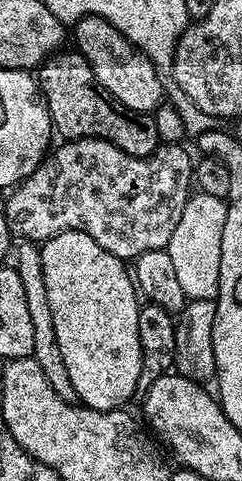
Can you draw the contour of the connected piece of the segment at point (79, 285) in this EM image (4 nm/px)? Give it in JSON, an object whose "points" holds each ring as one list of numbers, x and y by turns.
{"points":[[66,230,54,238,43,241,39,245,39,250,42,258,42,278,46,278,46,294,50,297,50,318,54,318,54,334,58,334,58,350,62,350,62,362,66,362,66,374,70,374,70,386,74,386,76,400,83,407,93,408,99,412,115,412,123,409,127,405,124,403,138,392,142,374,142,350,138,342,138,314,142,304,138,299,138,289,129,265,114,254,110,254,110,250,102,250,102,246,98,246,98,242,90,238,90,234,78,230]]}

